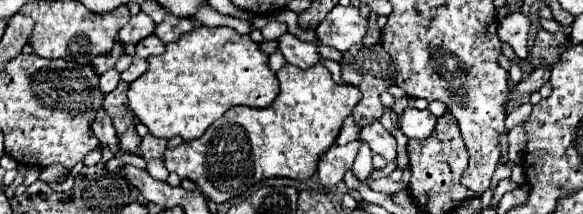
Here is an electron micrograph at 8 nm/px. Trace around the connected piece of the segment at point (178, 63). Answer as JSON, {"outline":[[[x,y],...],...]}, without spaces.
{"outline":[[[197,27],[189,37],[181,37],[175,43],[169,43],[163,55],[149,57],[149,69],[137,81],[129,85],[127,97],[129,107],[139,117],[139,121],[149,129],[151,135],[171,139],[181,137],[185,141],[197,139],[205,129],[219,119],[233,105],[247,107],[267,107],[279,93],[279,81],[275,73],[267,67],[267,55],[261,53],[259,45],[251,41],[249,35],[241,35],[231,27]]]}

